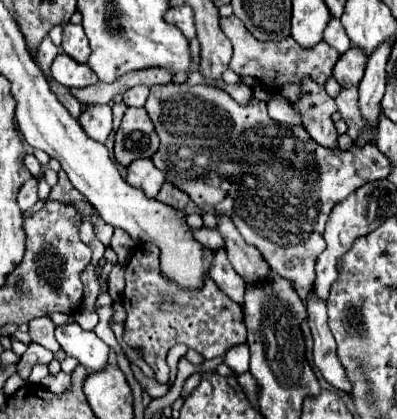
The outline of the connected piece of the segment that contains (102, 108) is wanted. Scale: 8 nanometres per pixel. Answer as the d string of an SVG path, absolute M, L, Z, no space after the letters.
M90 104L80 116L82 130L96 142L106 142L112 130L112 106L110 104Z

